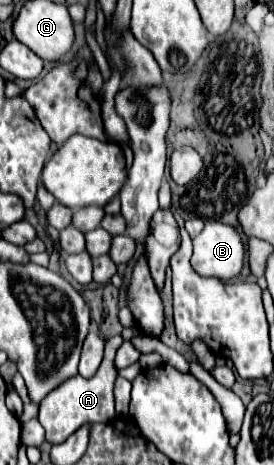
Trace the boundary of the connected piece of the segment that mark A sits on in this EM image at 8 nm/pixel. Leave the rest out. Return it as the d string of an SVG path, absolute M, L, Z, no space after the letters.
M121 335L114 336L107 340L104 349L104 358L97 371L91 379L85 379L81 375L65 379L59 387L55 387L45 401L39 405L39 421L45 427L47 441L53 445L63 443L71 433L75 433L83 423L109 423L115 417L113 409L113 383L117 377L117 369L113 365L117 349L122 345L124 339Z

